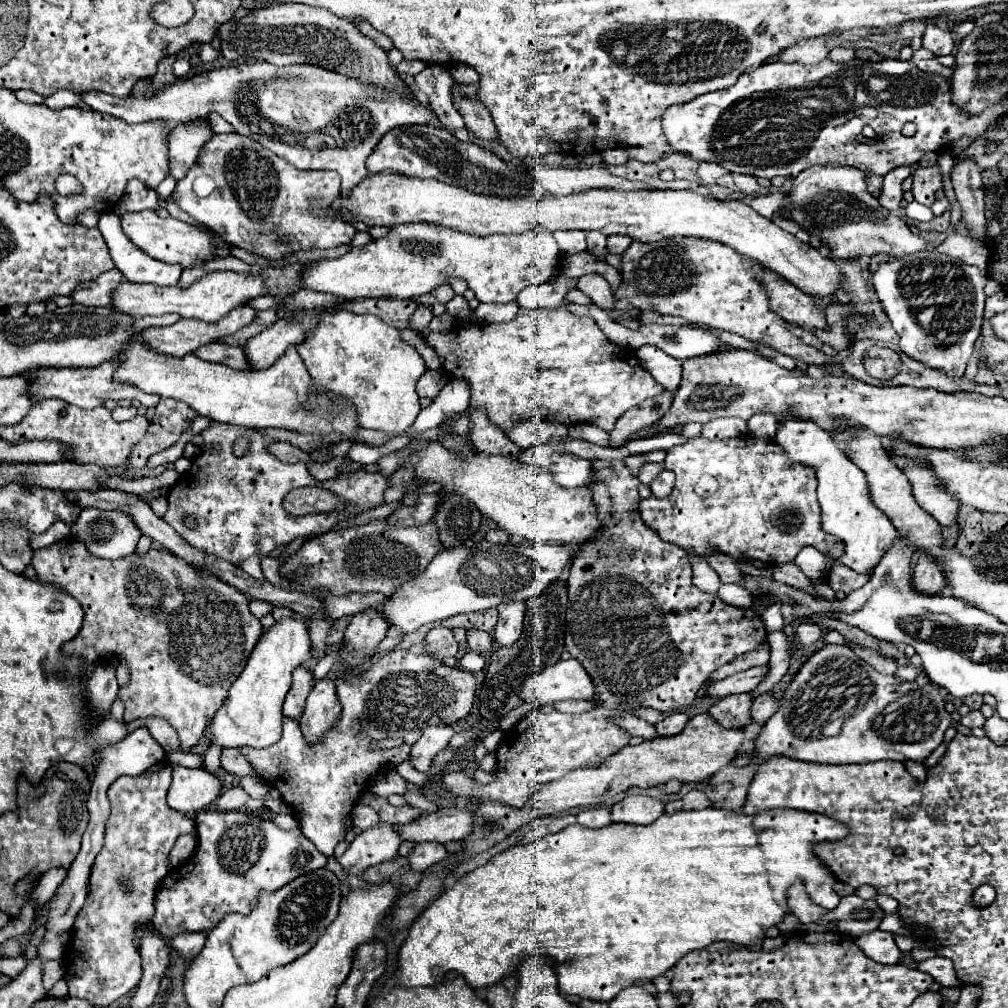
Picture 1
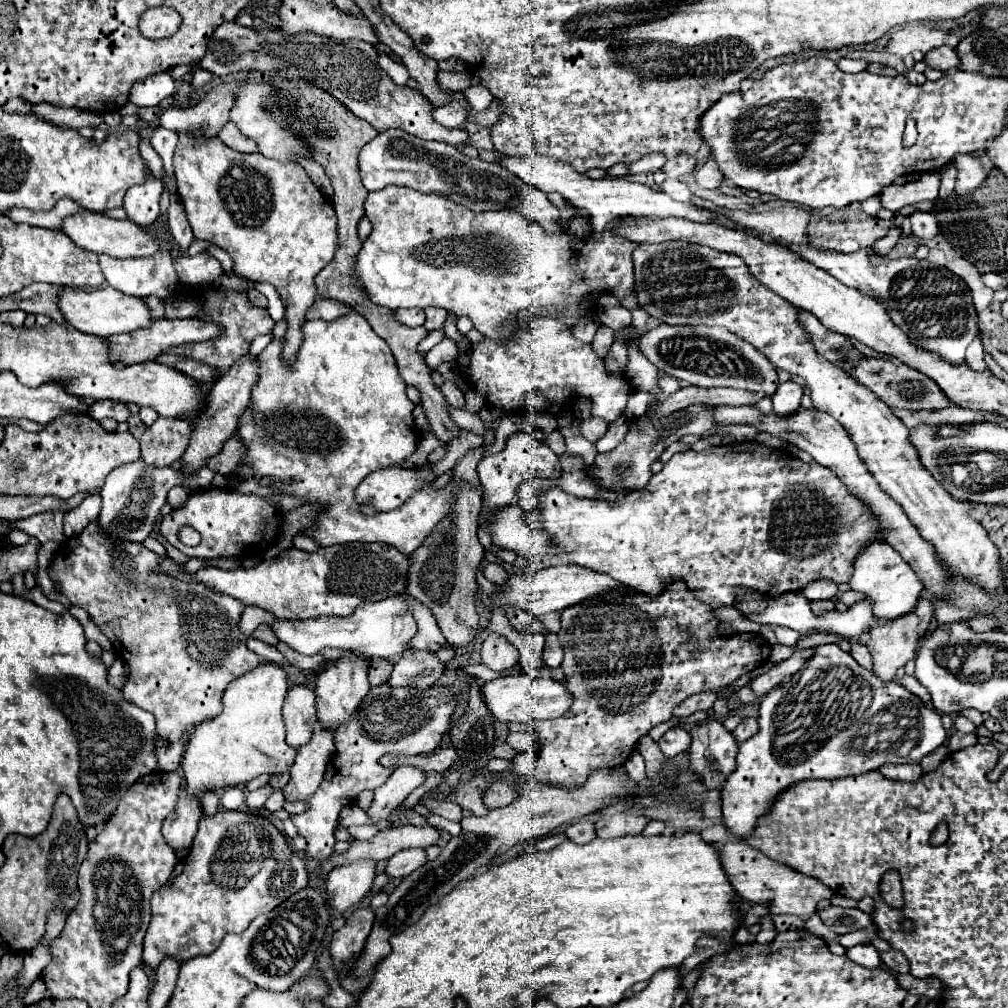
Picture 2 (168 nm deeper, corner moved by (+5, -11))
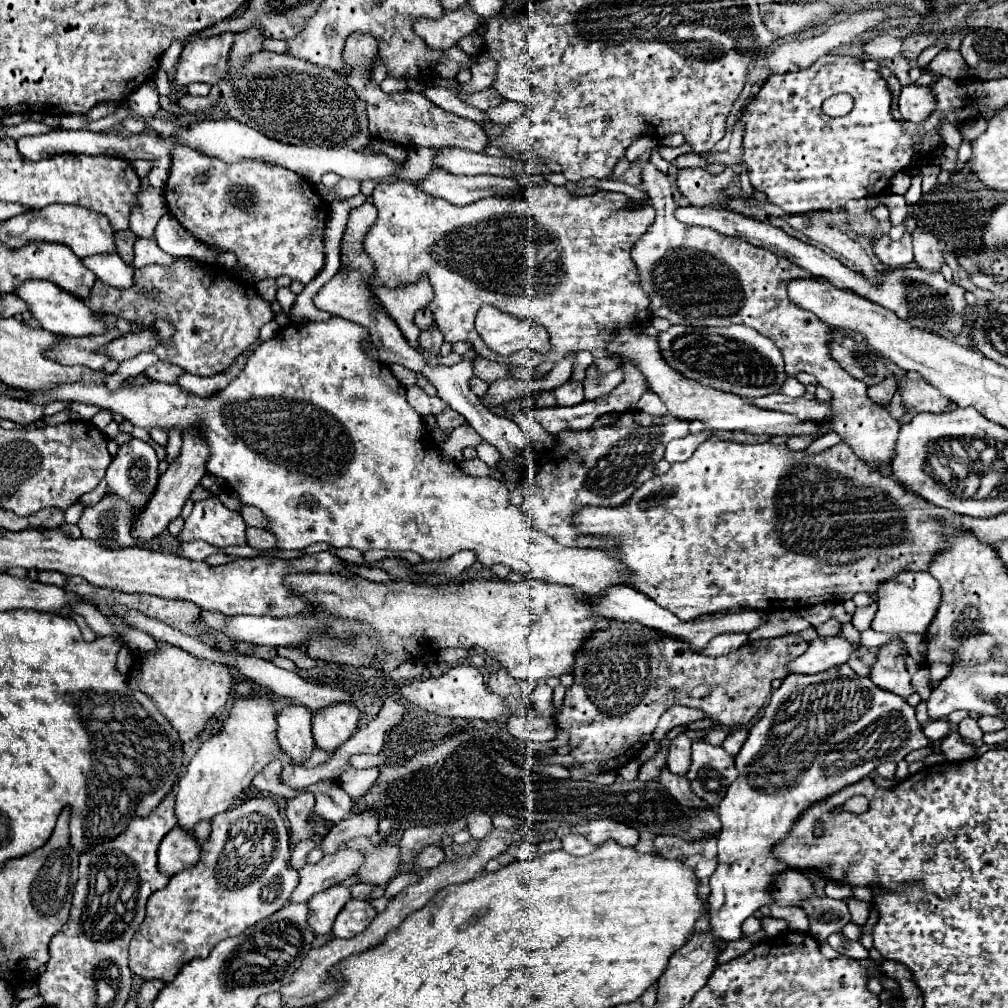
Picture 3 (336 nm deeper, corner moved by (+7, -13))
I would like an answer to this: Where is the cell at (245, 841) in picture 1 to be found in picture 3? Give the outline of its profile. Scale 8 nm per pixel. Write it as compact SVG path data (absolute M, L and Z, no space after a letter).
M252 798L242 806L222 812L216 820L212 820L212 834L202 846L200 864L172 876L164 890L150 896L144 924L140 924L130 944L130 970L142 980L162 980L168 984L186 962L206 958L220 940L240 936L246 928L278 912L284 904L288 904L296 884L298 872L290 866L288 826L274 800Z

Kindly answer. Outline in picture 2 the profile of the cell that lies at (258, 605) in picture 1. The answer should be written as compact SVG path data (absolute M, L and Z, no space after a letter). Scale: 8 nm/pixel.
M260 624L260 626L252 632L252 636L258 638L258 640L262 640L262 642L266 642L266 644L272 644L272 646L278 644L278 638L272 634L272 630L270 630L268 624Z

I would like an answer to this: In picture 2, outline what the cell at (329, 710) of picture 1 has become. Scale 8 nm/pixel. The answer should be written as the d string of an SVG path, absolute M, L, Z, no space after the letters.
M320 728L312 734L306 746L296 750L296 760L290 766L290 780L284 786L286 800L306 800L322 782L328 758L334 752L334 732Z

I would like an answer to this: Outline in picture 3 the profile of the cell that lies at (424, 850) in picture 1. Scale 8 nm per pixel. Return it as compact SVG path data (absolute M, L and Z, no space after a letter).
M360 838L352 842L352 848L364 854L364 862L354 874L360 882L386 886L396 876L400 864L398 846L376 846L370 838Z

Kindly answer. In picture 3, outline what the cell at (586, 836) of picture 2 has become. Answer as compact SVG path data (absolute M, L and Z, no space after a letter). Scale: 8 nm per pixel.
M568 834L568 836L562 838L562 846L564 846L566 852L570 852L574 856L586 856L586 854L590 854L590 852L596 850L596 848L592 848L588 844L588 840L584 840L584 836L572 836L572 834Z

